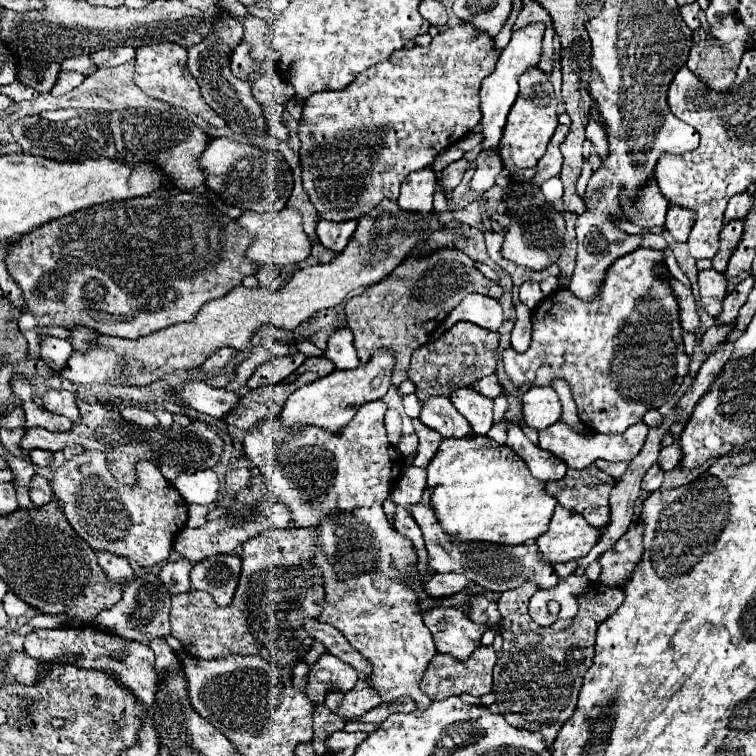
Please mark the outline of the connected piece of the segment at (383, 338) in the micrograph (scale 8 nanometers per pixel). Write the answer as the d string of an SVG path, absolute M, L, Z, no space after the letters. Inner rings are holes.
M441 249L431 253L429 257L407 259L381 283L367 287L363 295L353 297L345 303L347 325L355 337L353 343L359 361L367 365L369 357L377 349L395 351L397 363L391 383L399 387L407 377L411 353L427 343L427 337L445 321L445 317L469 291L489 295L493 299L501 299L503 295L503 289L497 283L489 281L477 269L477 263L461 249Z

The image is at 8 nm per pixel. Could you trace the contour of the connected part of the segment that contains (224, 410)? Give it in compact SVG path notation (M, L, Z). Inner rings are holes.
M189 381L183 387L183 403L187 403L191 409L211 415L213 419L223 419L231 409L235 409L235 403L241 401L241 393L229 391L229 389L215 389L201 381Z

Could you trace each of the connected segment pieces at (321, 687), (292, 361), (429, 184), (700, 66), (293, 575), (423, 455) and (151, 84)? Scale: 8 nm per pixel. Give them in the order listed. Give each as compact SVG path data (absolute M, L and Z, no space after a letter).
M323 653L317 659L317 663L309 667L305 693L315 705L321 705L329 691L337 689L337 691L347 693L357 683L357 679L359 675L351 665L343 663L331 653Z
M303 353L273 357L267 363L263 363L261 367L255 369L255 373L249 377L245 387L247 389L257 389L257 387L265 387L265 385L275 385L275 383L283 381L287 375L291 375L303 361L305 361Z
M425 167L421 171L411 173L397 197L399 209L407 209L413 213L431 213L433 211L433 193L437 185L437 175L433 167Z
M707 37L703 43L691 47L687 69L695 77L699 77L711 91L723 93L733 85L743 51L745 41L719 43L715 41L715 37Z
M269 529L251 537L243 543L243 569L239 587L235 591L233 603L229 607L219 607L209 593L203 591L187 591L181 595L173 595L171 601L179 603L171 609L171 635L177 637L183 647L195 657L219 657L229 653L255 653L269 659L275 667L291 667L297 659L305 655L305 651L313 645L313 639L301 629L305 617L319 617L323 609L323 577L321 571L313 567L313 529Z
M413 419L413 427L415 427L415 435L419 437L419 449L417 449L413 463L417 467L425 467L431 461L431 457L435 455L439 441L441 441L441 435L437 431L429 429L427 425L423 425L419 419Z
M159 43L159 45L141 45L135 51L135 83L153 99L159 99L167 105L181 107L211 127L225 127L225 121L203 101L201 89L197 81L187 73L187 51L175 43Z

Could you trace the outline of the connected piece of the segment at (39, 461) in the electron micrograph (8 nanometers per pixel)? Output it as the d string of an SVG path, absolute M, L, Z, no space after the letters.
M33 449L33 451L29 453L29 457L31 457L31 461L33 461L35 465L41 465L41 467L49 465L51 459L53 459L51 451L43 451L43 449Z

